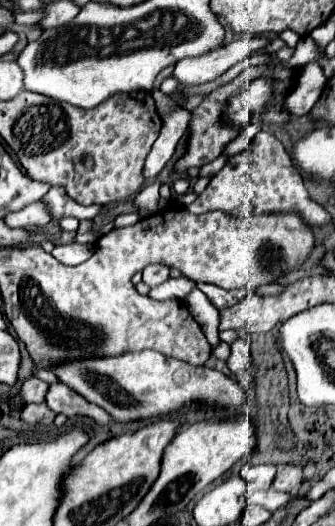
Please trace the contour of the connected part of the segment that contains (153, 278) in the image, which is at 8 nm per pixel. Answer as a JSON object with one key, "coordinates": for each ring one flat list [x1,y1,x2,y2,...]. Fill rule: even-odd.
{"coordinates":[[150,264,142,270,142,282,148,284,150,288,154,288,156,284,162,284,162,280,170,278,170,270,162,264]]}

